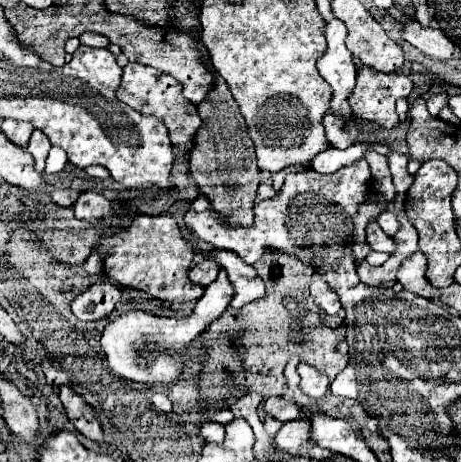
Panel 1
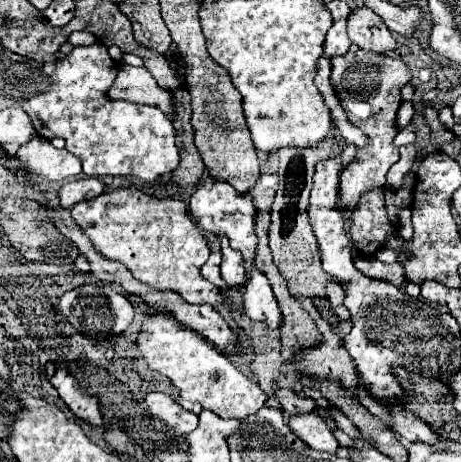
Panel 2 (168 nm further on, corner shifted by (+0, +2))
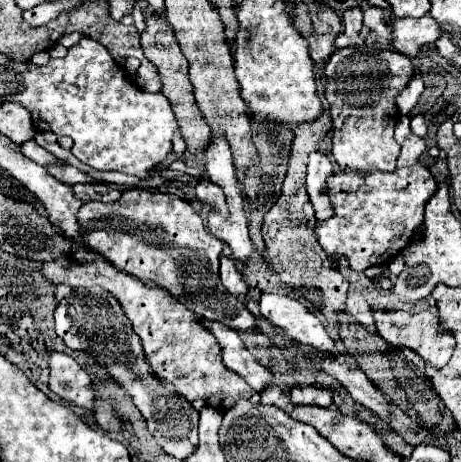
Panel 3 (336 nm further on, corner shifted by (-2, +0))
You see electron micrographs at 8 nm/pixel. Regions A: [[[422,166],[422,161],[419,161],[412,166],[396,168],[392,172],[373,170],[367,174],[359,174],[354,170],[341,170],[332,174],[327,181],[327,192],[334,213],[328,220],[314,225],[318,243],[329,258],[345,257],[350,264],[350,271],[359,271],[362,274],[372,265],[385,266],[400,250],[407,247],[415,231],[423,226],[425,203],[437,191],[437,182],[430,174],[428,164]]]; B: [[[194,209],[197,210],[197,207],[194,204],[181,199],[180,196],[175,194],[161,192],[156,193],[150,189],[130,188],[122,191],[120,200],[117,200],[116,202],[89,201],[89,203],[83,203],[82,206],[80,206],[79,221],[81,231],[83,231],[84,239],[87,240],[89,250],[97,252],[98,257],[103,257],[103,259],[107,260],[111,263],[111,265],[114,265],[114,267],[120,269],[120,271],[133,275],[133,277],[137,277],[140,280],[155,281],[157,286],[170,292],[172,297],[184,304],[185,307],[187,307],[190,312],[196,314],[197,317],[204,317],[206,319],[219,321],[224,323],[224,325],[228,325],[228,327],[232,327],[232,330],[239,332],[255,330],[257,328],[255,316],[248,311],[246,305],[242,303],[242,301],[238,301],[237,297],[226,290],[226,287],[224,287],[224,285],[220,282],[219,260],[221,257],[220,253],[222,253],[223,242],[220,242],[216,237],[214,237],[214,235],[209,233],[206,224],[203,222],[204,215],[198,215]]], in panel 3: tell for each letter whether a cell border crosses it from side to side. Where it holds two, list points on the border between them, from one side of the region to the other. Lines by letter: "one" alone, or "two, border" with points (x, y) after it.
A: one
B: one

